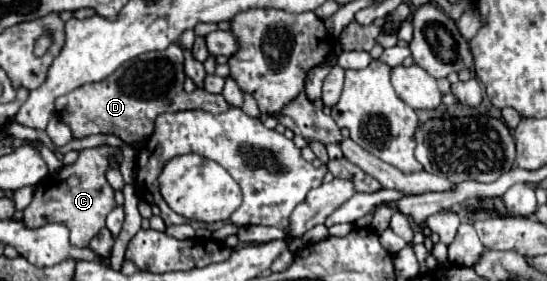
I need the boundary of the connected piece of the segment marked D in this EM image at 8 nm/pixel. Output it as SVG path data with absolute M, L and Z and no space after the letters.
M173 43L165 51L143 53L133 61L123 63L105 81L87 83L75 91L57 97L57 115L69 125L75 139L95 133L115 133L127 143L149 137L155 127L155 119L161 113L177 113L187 109L203 109L209 113L223 113L229 109L223 95L213 95L203 89L193 93L183 91L183 49Z

